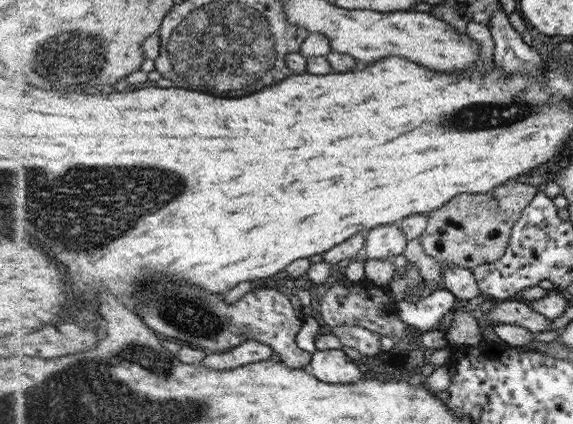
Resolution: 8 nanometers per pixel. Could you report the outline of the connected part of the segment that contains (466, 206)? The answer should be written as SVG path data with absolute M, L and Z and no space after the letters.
M503 184L490 193L458 194L446 205L429 213L426 229L418 239L425 254L437 260L442 277L449 268L458 266L473 270L479 265L499 261L506 254L514 225L522 216L523 209L539 193L534 185L527 186L527 190L511 190Z

